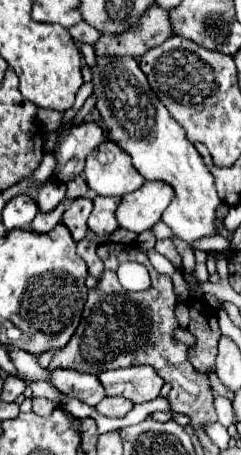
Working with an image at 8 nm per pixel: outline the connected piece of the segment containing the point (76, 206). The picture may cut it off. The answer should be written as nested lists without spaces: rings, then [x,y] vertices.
[[[78,197],[74,201],[70,201],[66,213],[62,215],[62,223],[66,223],[66,227],[70,229],[72,237],[76,241],[80,241],[86,235],[86,219],[92,213],[92,199],[88,197]]]

